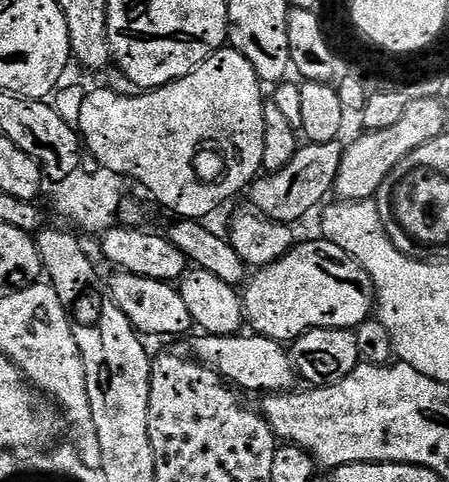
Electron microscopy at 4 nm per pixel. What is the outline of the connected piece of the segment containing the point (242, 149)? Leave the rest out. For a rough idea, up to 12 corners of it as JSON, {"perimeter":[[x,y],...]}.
{"perimeter":[[223,47],[178,81],[90,89],[97,164],[178,219],[263,172],[264,96]]}

